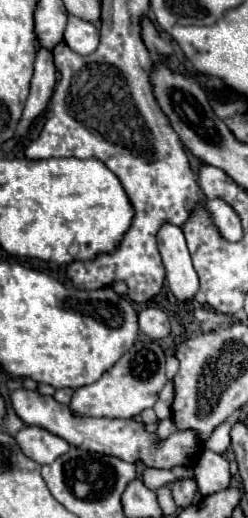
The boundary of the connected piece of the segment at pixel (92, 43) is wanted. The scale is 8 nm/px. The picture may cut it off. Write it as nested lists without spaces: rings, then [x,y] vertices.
[[[69,16],[65,28],[65,42],[77,54],[91,54],[99,46],[99,28],[93,22]]]

